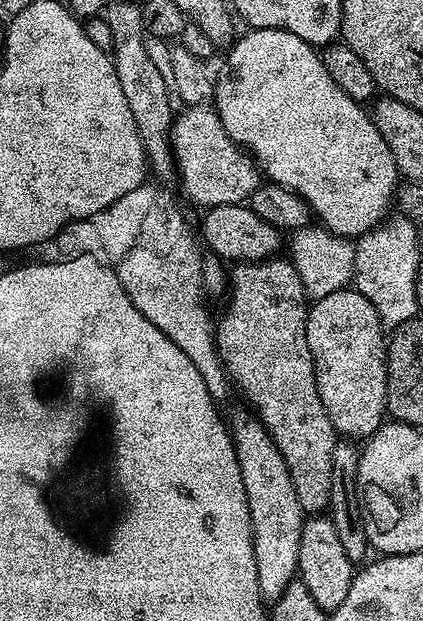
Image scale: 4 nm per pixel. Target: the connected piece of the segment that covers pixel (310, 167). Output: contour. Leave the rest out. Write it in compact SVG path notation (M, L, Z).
M258 27L249 29L249 32L240 39L241 36L228 48L229 56L225 59L225 68L222 69L221 75L219 71L215 79L215 110L217 116L223 121L223 129L227 129L227 133L237 142L238 147L252 156L266 180L278 183L288 191L294 191L296 195L301 196L308 203L310 212L329 231L346 237L360 237L367 234L372 227L378 226L390 214L399 190L397 162L391 149L387 149L387 143L383 141L379 129L375 129L370 112L366 108L364 111L361 108L364 106L358 100L352 99L350 95L343 93L343 89L339 89L339 85L335 85L331 73L323 69L323 61L315 50L314 44L304 43L300 35L287 33L283 27Z

